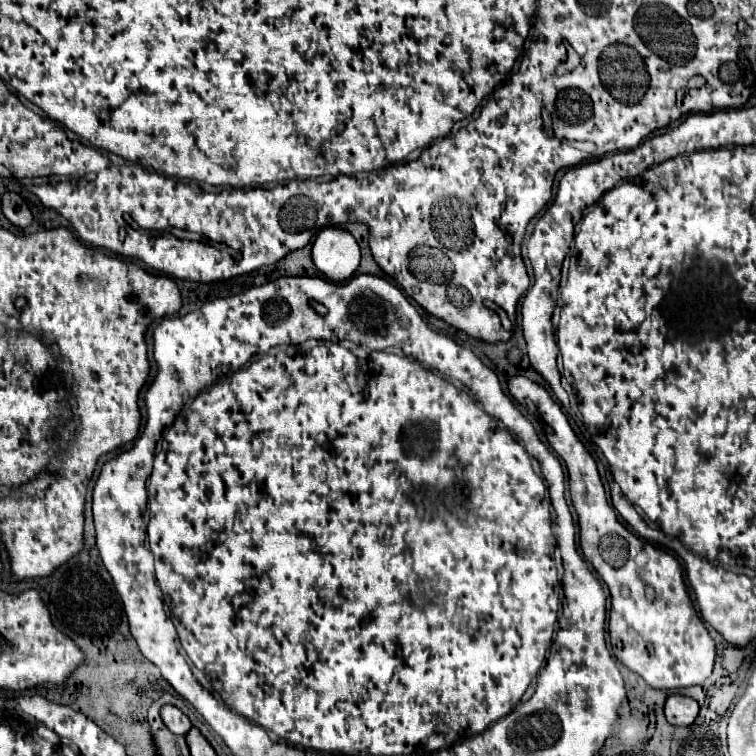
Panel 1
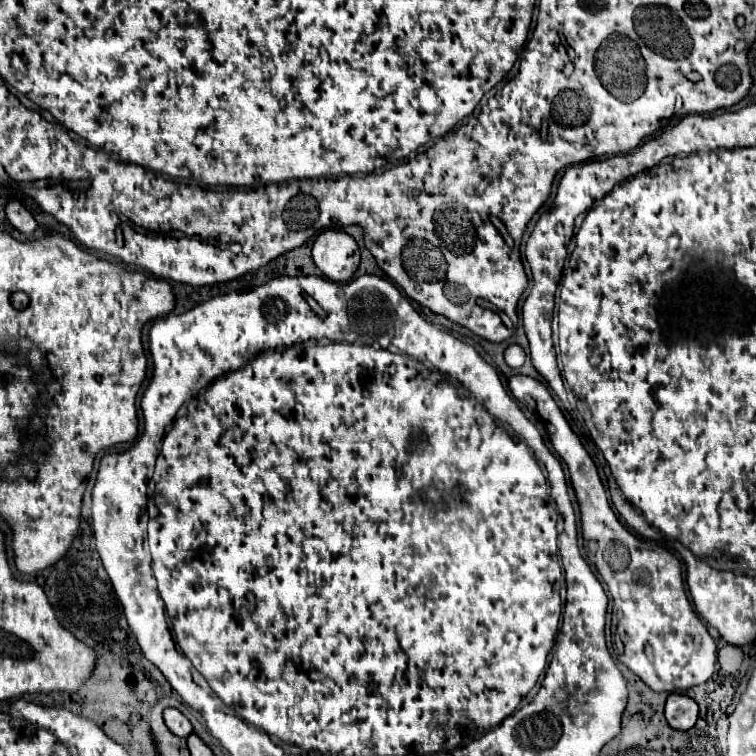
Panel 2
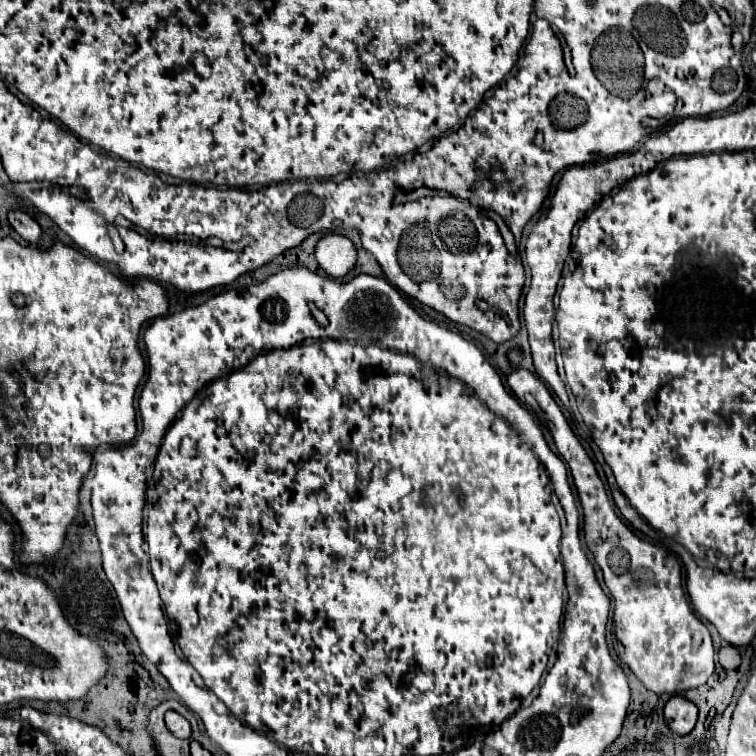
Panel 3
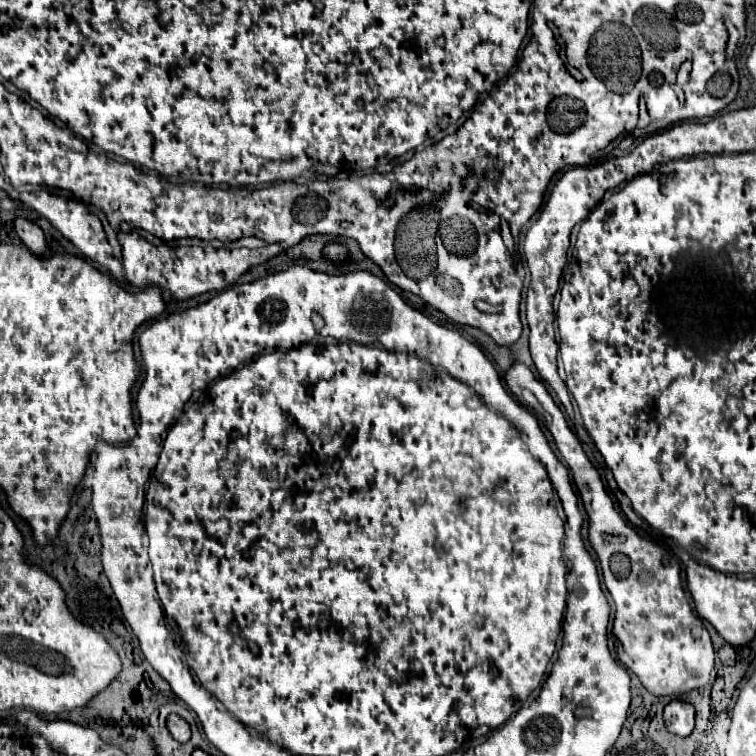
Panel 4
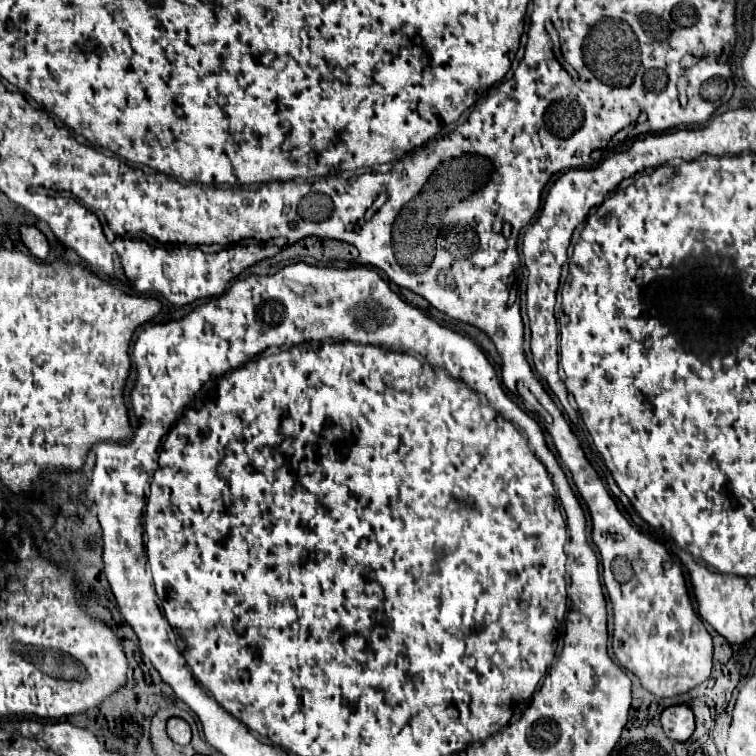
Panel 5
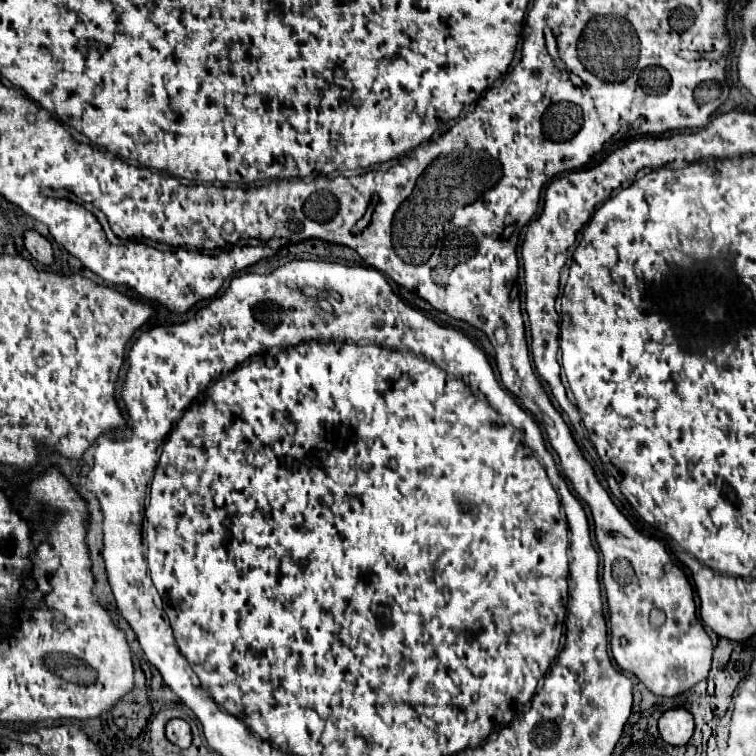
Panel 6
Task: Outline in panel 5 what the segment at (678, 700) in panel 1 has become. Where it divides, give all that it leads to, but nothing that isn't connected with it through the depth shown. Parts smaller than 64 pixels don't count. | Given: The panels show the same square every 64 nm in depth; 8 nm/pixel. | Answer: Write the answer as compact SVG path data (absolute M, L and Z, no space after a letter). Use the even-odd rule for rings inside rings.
M686 704L668 706L662 712L662 728L668 738L676 742L686 742L694 732L694 714Z

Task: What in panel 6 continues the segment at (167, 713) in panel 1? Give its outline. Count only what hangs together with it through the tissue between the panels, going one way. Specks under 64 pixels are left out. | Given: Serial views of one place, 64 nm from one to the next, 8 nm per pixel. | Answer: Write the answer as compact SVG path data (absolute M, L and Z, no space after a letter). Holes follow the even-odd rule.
M180 718L170 720L166 724L166 738L180 748L188 748L192 744L192 732L190 732L188 722L180 720Z

